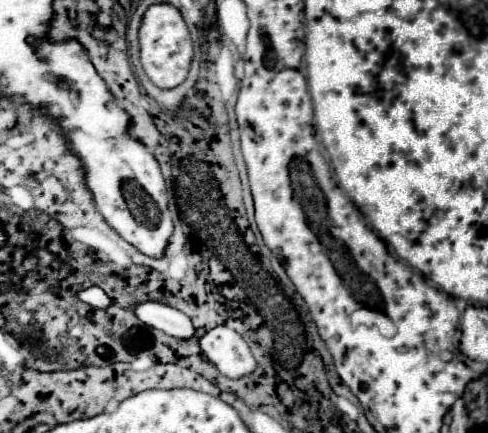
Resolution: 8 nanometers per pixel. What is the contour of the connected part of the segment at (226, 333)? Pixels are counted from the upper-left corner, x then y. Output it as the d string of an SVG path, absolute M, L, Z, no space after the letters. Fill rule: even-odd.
M218 325L198 337L202 353L218 367L222 375L242 377L256 369L256 359L246 341L226 325Z

